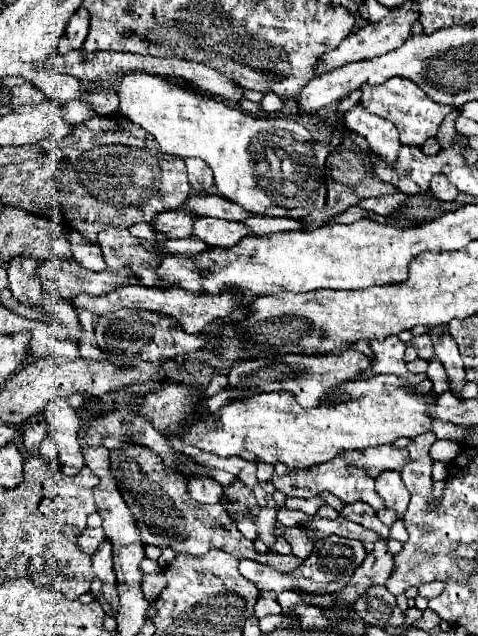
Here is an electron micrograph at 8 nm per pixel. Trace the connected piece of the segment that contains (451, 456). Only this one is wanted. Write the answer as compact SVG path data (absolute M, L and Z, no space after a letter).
M436 440L434 446L430 448L430 456L432 456L432 460L440 460L444 464L450 464L456 460L460 450L462 450L460 444L454 440Z

